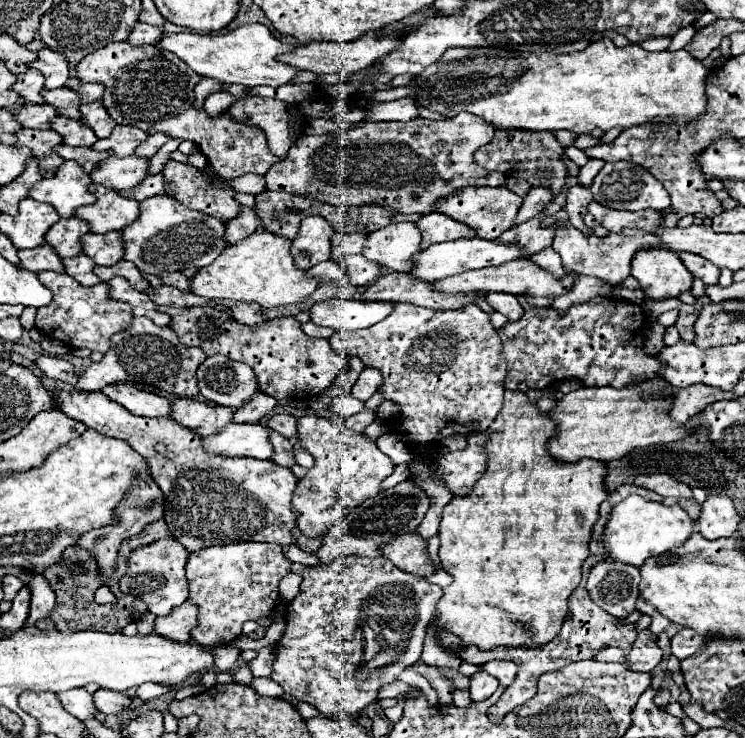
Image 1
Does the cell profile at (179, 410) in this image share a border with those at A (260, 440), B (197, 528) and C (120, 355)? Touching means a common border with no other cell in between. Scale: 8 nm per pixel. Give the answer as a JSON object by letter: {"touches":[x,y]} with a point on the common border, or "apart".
{"A":{"touches":[218,431]},"B":{"touches":[186,427]},"C":{"touches":[186,397]}}

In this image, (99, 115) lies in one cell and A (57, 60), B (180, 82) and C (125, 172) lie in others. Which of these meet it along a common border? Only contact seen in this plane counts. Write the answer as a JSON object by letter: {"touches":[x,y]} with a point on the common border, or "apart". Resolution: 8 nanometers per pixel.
{"A":"apart","B":{"touches":[107,112]},"C":"apart"}

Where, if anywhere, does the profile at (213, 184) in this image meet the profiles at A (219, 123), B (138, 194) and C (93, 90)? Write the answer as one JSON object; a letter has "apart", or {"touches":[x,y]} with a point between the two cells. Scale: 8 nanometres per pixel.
{"A":{"touches":[218,174]},"B":{"touches":[164,182]},"C":"apart"}

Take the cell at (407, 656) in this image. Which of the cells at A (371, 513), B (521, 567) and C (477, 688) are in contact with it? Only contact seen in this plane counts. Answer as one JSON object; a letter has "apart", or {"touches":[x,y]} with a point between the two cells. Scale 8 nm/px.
{"A":{"touches":[349,556]},"B":{"touches":[435,606]},"C":"apart"}

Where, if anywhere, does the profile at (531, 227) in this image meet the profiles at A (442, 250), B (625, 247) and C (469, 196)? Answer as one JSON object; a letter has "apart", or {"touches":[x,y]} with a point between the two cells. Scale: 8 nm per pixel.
{"A":{"touches":[512,244]},"B":{"touches":[554,228]},"C":{"touches":[505,231]}}

